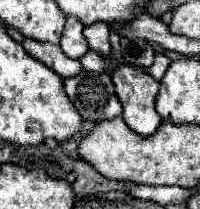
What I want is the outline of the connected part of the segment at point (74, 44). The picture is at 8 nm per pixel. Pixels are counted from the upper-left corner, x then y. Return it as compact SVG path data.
M67 17L67 25L63 29L63 37L61 37L61 49L67 57L71 59L81 59L87 53L87 41L83 39L83 25L79 19Z

